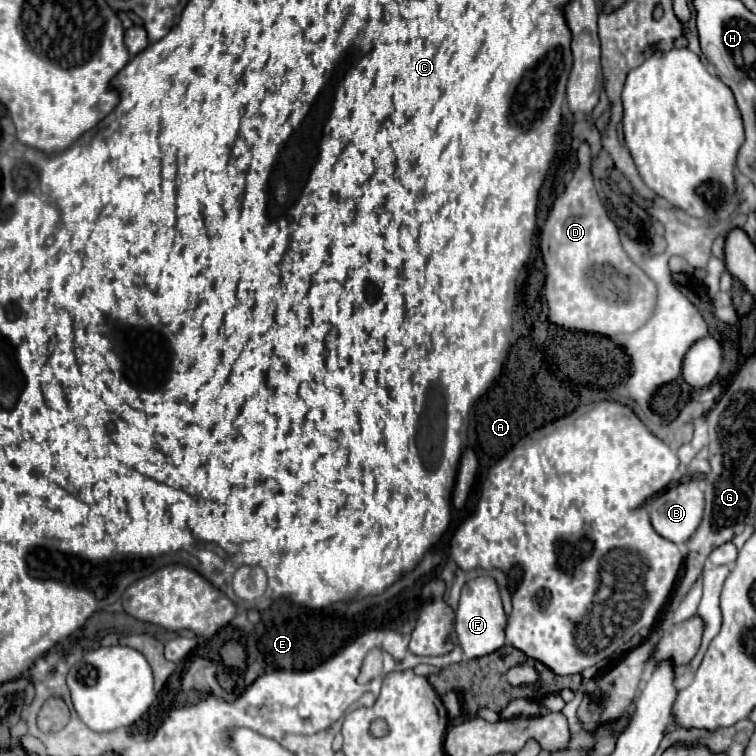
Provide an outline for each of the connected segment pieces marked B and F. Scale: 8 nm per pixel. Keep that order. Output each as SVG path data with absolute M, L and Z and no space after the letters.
M695 481L679 483L649 503L651 525L661 537L681 545L699 527L703 505L703 493Z
M481 575L481 577L467 581L465 587L461 589L457 621L455 621L457 639L459 639L459 645L465 653L465 657L469 657L469 659L483 657L483 655L489 655L489 653L497 651L499 647L503 647L505 645L505 621L507 621L507 617L505 617L505 611L501 605L497 581L489 575Z

